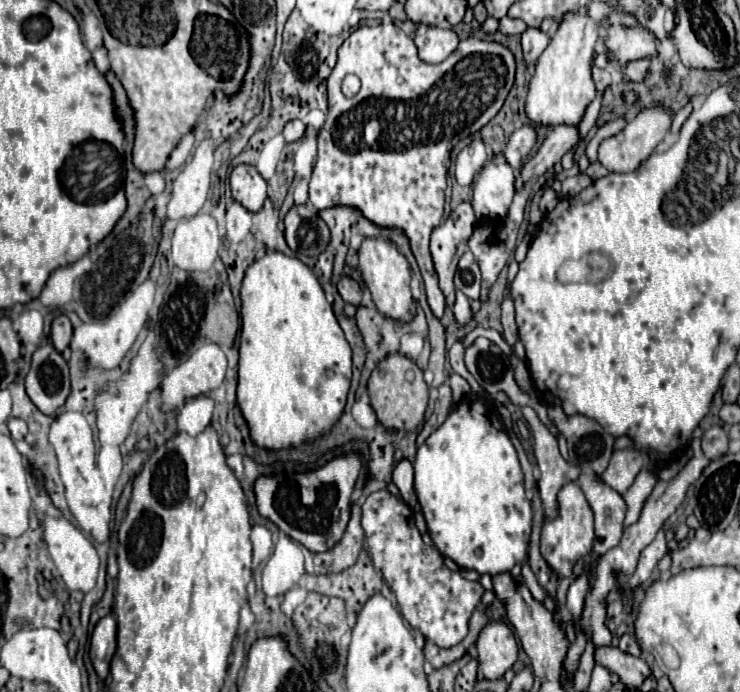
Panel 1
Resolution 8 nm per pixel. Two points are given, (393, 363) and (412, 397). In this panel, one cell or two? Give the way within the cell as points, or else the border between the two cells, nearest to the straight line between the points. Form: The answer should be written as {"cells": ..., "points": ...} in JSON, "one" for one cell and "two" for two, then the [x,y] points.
{"cells":"one","points":[[397,383]]}

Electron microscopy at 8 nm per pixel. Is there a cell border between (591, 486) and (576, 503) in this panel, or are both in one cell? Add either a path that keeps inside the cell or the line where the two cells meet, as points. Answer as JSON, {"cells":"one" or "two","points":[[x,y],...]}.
{"cells":"two","points":[[578,482],[592,509],[594,517],[595,540],[589,558]]}

